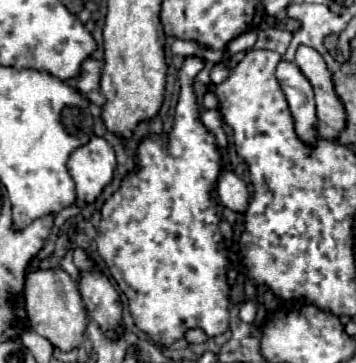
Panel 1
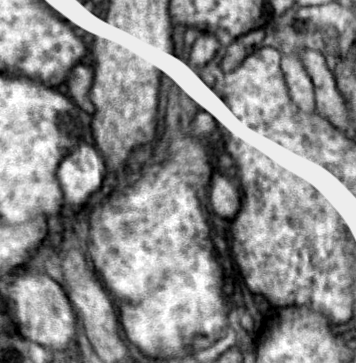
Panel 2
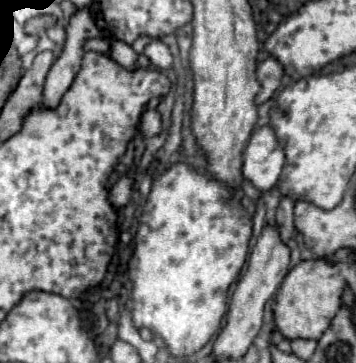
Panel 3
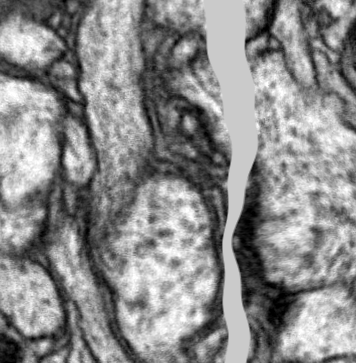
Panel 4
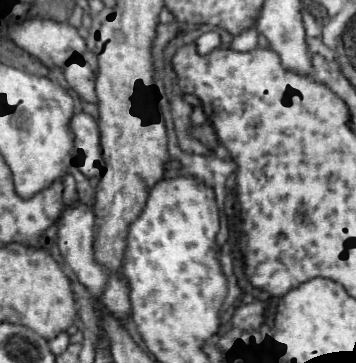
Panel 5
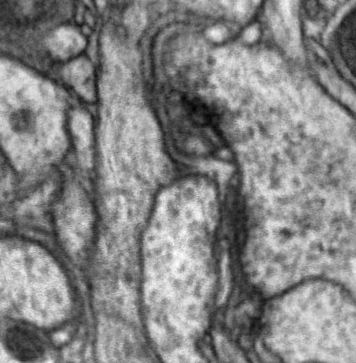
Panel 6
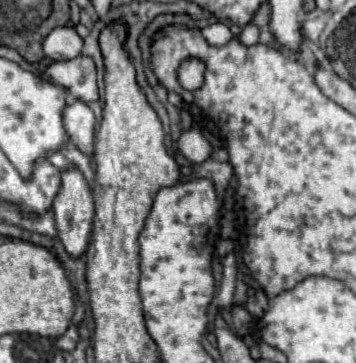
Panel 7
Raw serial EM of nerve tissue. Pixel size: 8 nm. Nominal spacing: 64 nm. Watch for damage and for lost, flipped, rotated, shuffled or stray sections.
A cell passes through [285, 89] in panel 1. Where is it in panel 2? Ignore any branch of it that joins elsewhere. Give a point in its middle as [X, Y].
[301, 90]

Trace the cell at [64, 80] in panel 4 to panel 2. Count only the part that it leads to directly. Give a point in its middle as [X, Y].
[80, 83]

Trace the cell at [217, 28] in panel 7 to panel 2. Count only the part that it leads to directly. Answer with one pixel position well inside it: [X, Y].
[204, 51]

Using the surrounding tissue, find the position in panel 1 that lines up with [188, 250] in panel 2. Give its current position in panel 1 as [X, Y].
[196, 242]

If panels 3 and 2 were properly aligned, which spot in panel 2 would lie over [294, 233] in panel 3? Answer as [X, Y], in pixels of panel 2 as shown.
[46, 243]

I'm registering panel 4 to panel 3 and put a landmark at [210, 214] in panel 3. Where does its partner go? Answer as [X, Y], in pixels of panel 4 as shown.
[130, 213]

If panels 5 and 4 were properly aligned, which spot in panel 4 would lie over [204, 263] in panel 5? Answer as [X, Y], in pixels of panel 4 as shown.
[199, 260]

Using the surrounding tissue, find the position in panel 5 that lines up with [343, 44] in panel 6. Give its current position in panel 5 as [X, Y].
[346, 42]

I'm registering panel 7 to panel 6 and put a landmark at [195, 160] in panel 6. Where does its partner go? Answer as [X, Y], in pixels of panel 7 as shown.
[194, 162]

